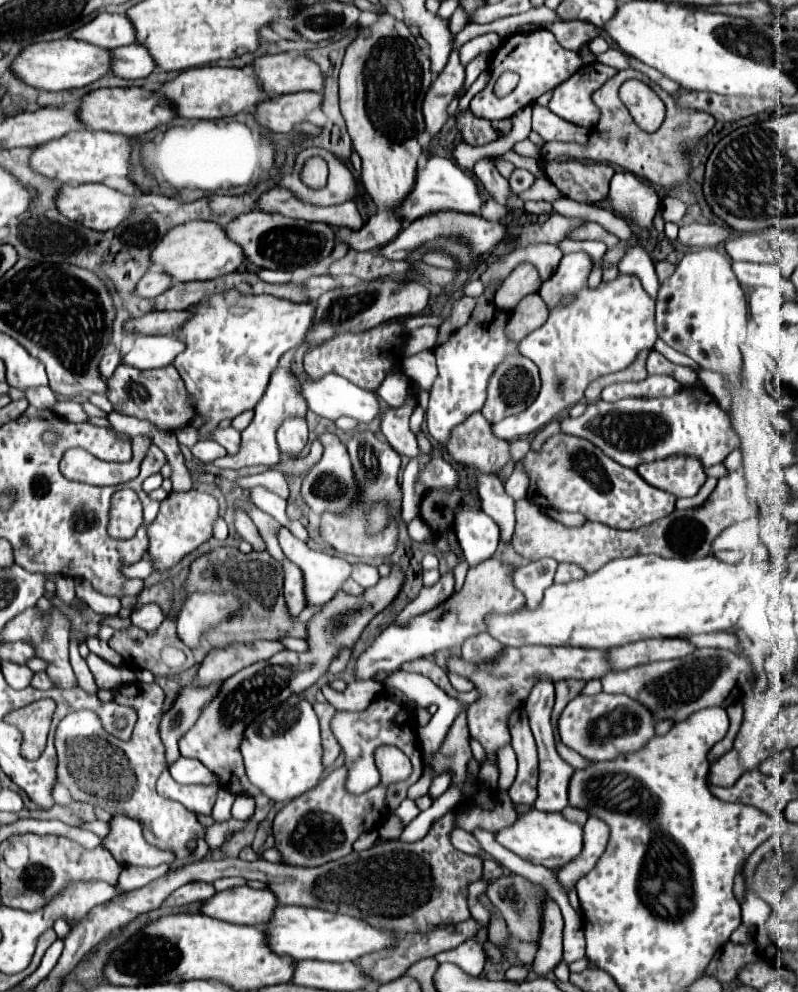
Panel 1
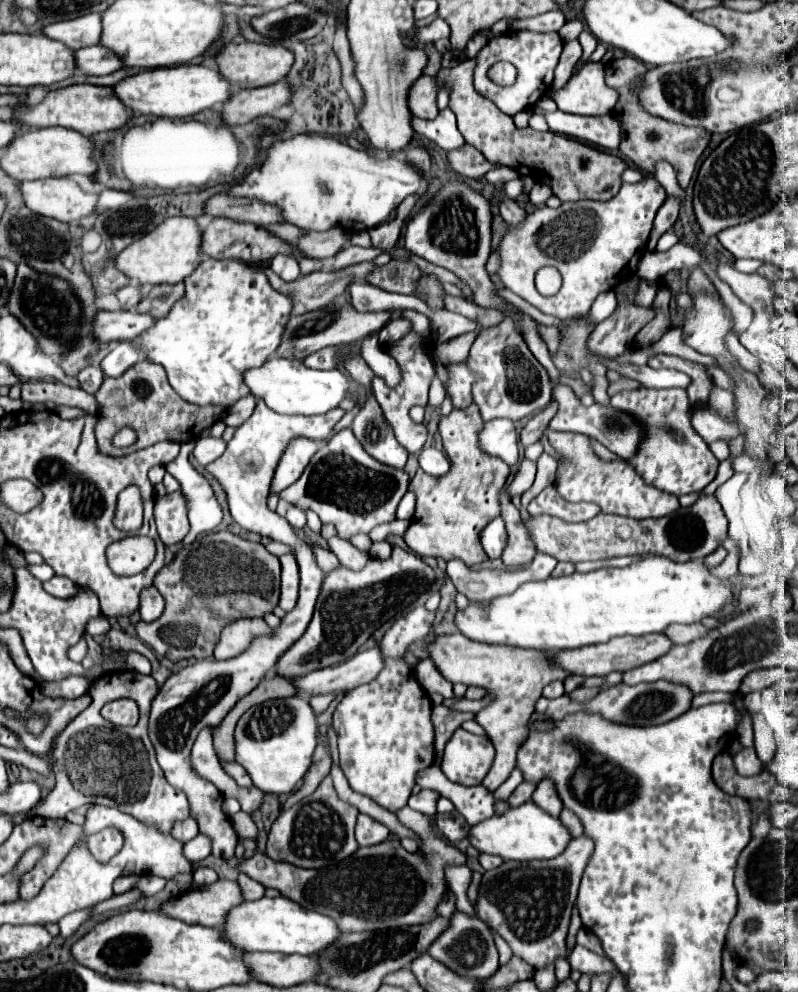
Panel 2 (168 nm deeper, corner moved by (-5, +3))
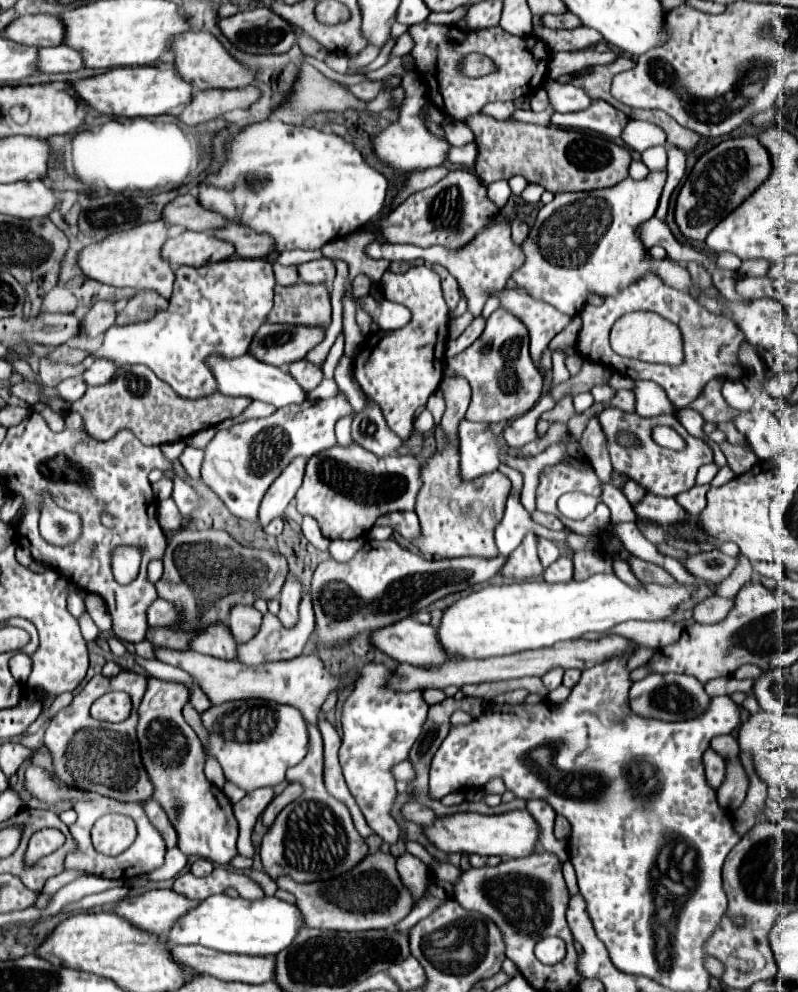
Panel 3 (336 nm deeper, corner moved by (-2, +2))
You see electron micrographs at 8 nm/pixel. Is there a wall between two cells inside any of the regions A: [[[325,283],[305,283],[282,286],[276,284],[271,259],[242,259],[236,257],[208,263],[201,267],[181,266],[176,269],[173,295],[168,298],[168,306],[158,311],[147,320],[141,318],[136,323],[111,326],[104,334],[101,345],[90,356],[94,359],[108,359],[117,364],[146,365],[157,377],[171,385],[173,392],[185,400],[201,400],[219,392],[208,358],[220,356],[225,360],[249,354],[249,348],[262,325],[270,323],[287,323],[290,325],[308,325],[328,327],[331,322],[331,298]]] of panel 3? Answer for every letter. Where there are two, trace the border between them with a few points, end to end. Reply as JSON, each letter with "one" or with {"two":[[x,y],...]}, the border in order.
{"A":{"two":[[276,284],[273,287],[273,306],[268,313],[268,321]]}}

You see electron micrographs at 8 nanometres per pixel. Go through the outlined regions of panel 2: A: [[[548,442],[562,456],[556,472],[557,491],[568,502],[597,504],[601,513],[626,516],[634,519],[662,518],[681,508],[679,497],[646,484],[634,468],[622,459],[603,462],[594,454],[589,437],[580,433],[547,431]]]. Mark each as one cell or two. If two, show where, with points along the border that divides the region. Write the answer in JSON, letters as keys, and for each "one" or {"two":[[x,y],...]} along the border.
{"A":"one"}

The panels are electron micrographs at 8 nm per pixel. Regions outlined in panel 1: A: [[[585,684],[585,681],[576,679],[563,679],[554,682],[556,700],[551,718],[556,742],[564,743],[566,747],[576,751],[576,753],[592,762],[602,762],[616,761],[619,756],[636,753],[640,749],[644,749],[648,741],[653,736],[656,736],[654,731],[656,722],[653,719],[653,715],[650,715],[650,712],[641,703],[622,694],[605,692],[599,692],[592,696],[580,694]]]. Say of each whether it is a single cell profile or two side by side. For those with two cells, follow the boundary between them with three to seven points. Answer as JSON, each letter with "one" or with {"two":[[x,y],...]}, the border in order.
{"A":{"two":[[579,694],[560,713],[557,727],[559,738],[562,741]]}}

